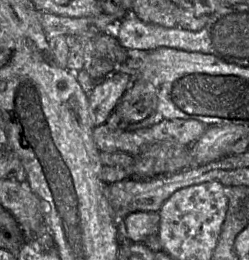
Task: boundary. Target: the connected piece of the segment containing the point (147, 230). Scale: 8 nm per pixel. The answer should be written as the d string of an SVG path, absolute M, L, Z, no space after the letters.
M136 211L120 220L121 234L132 242L145 240L158 234L160 228L160 214L155 211Z

